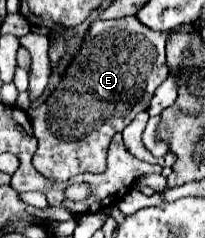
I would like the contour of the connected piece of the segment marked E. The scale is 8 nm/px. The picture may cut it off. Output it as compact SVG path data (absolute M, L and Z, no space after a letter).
M124 16L124 18L116 18L116 20L94 20L94 22L92 22L92 28L90 28L88 36L86 36L86 40L84 40L82 50L78 52L78 56L74 58L74 62L72 62L70 68L66 70L66 76L62 78L62 82L58 84L58 88L52 92L52 96L50 96L42 106L38 106L36 110L32 110L32 108L28 110L28 118L30 118L30 122L32 122L34 136L38 138L38 150L36 150L36 154L34 154L34 168L36 168L42 176L46 176L46 178L52 180L52 182L66 182L66 180L70 180L70 178L74 178L76 174L82 174L82 172L104 172L104 168L106 168L106 152L108 152L108 144L110 144L112 136L118 134L118 132L122 132L122 130L134 120L136 114L148 110L154 90L156 90L156 88L166 80L166 76L168 76L166 50L164 50L166 38L168 38L168 32L154 32L154 30L146 28L144 24L140 24L140 22L136 20L136 16Z

